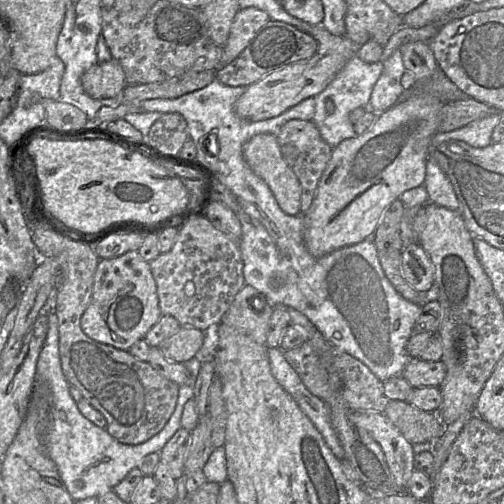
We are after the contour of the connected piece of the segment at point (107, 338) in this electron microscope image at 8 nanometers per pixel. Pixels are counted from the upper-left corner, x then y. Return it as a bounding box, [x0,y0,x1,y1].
[80,251,161,351]

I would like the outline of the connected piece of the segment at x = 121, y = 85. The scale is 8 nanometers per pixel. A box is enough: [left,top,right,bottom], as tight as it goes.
[81,58,126,99]

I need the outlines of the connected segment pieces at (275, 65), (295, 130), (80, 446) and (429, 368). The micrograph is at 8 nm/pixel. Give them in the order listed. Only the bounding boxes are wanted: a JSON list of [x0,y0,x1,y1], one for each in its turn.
[[216,19,317,87],[276,119,333,214],[36,295,194,500],[402,358,446,388]]

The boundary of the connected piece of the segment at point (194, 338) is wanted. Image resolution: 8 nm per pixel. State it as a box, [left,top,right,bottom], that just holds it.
[158,324,204,364]

